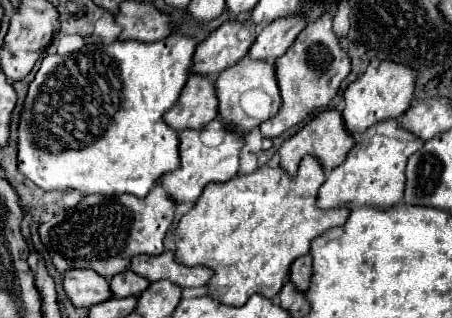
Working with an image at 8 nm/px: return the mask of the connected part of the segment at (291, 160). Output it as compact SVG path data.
M324 110L320 114L316 114L308 124L304 124L292 138L288 138L282 148L278 150L280 154L280 166L290 174L290 176L296 176L296 170L298 170L298 162L302 160L302 156L316 156L324 170L332 170L334 166L340 166L348 154L348 150L354 146L354 136L346 130L344 126L344 118L338 110Z

